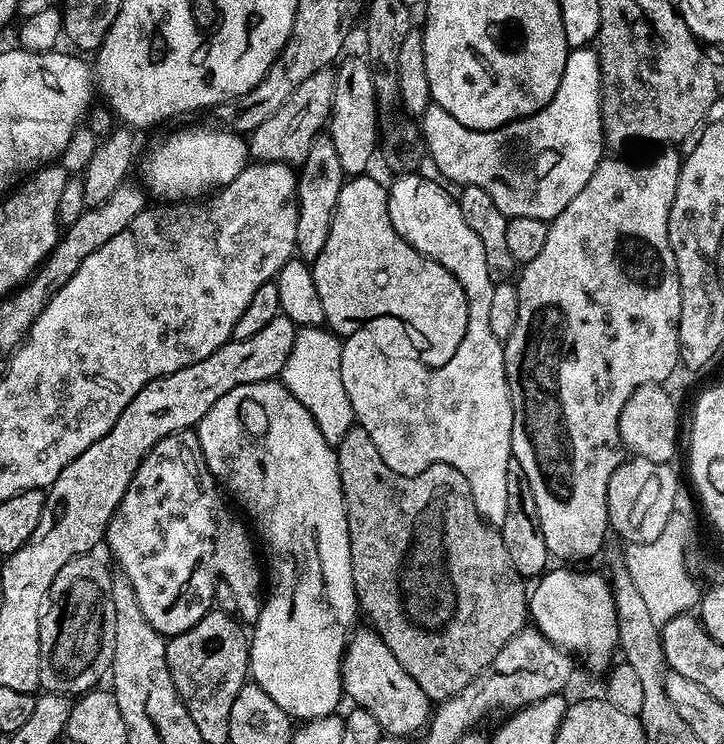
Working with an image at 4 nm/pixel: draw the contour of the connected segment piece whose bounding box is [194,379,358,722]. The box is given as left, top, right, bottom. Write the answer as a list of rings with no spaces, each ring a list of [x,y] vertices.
[[[279,379],[238,386],[230,390],[230,394],[222,394],[222,398],[218,398],[218,402],[214,402],[210,410],[206,410],[206,414],[196,425],[194,431],[202,454],[206,458],[206,466],[229,493],[232,491],[236,495],[237,502],[244,507],[243,515],[250,521],[262,545],[262,556],[266,561],[266,595],[260,605],[256,623],[251,629],[248,645],[248,671],[251,679],[258,686],[262,686],[262,690],[266,690],[266,694],[270,694],[270,698],[274,698],[274,702],[278,702],[278,706],[282,706],[282,710],[297,721],[317,720],[323,716],[333,715],[339,709],[336,707],[339,706],[340,700],[342,701],[344,691],[344,683],[340,677],[344,661],[344,647],[347,646],[349,635],[357,623],[355,622],[356,616],[358,620],[356,583],[352,577],[352,563],[350,562],[350,534],[346,522],[346,506],[342,494],[342,482],[338,474],[335,447],[330,442],[326,442],[326,438],[322,438],[322,430],[318,430],[318,422],[314,422],[310,410],[306,410],[306,406],[302,406],[302,402],[298,402],[298,398],[294,398],[294,394],[290,394],[290,390]]]

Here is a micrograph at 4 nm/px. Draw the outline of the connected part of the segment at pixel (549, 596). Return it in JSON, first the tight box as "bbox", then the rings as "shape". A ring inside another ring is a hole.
{"bbox":[528,566,618,673],"shape":[[[568,566],[556,567],[560,568],[545,571],[535,581],[536,589],[531,589],[528,597],[531,623],[536,631],[577,661],[584,660],[590,671],[607,673],[618,652],[618,626],[609,577],[596,572],[571,572]]]}

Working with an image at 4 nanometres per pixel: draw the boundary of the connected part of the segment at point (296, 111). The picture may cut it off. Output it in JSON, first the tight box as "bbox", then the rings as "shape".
{"bbox":[247,68,336,166],"shape":[[[332,68],[318,70],[262,126],[258,126],[247,137],[248,155],[256,162],[278,162],[279,164],[291,164],[300,166],[315,142],[316,137],[325,131],[326,125],[332,115],[332,103],[334,102],[334,86],[336,85],[336,74]]]}

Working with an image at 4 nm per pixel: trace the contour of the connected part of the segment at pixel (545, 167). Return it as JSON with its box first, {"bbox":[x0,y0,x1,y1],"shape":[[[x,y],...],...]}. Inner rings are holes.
{"bbox":[418,47,605,221],"shape":[[[595,47],[571,49],[566,58],[566,70],[562,74],[562,82],[558,82],[556,97],[544,108],[538,109],[532,116],[524,116],[514,120],[503,128],[491,128],[483,132],[477,128],[462,126],[462,122],[452,119],[450,110],[442,110],[442,106],[432,104],[419,117],[418,125],[424,137],[426,155],[434,158],[445,181],[453,180],[456,186],[469,184],[484,187],[491,192],[494,206],[502,210],[506,217],[538,218],[552,221],[562,214],[566,206],[590,182],[594,170],[600,164],[601,153],[605,151],[604,127],[600,117],[600,58]]]}

